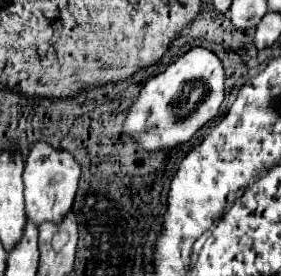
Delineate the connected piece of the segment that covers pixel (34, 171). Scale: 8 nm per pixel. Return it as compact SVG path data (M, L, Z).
M37 143L31 153L25 159L25 171L23 171L23 183L25 183L25 213L27 221L35 223L37 227L45 221L61 223L65 215L71 211L73 197L77 191L79 181L79 165L77 161L63 151L55 151L47 143Z

